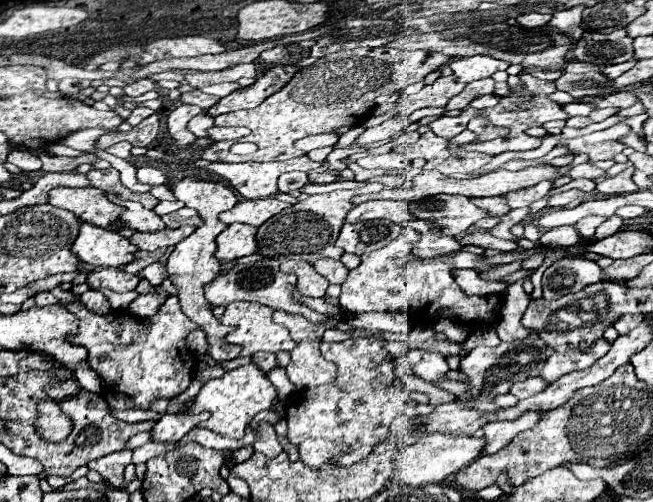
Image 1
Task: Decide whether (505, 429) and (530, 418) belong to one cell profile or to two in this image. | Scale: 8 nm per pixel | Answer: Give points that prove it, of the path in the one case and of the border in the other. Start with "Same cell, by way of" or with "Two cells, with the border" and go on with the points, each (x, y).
Same cell, by way of (517, 426)

